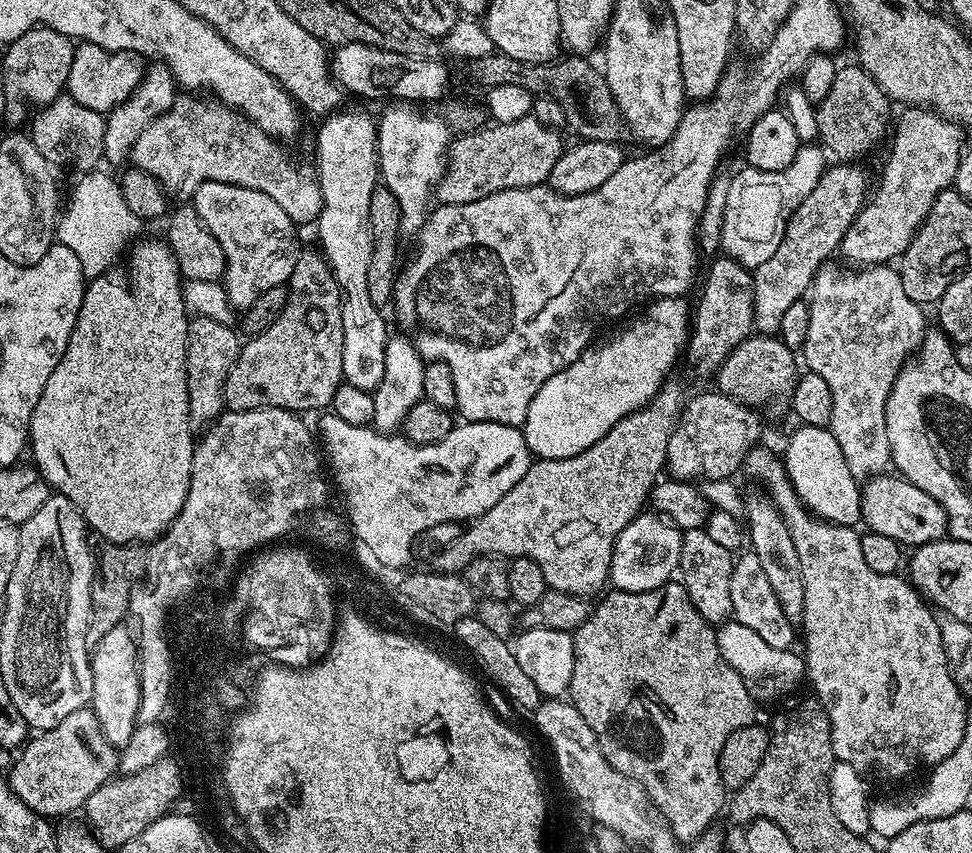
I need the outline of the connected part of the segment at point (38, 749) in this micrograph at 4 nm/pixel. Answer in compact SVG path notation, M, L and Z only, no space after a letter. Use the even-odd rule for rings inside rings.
M87 707L74 710L74 714L62 718L62 722L58 722L58 726L43 729L39 734L33 735L19 749L18 755L12 761L12 767L6 772L6 779L13 794L30 810L34 810L37 816L53 818L52 816L64 816L74 810L83 809L86 798L90 798L90 794L94 794L94 790L98 790L98 786L105 784L117 771L117 768L117 749L104 735L95 712L91 707Z

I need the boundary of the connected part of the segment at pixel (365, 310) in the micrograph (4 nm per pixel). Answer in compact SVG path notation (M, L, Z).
M337 110L331 115L325 115L322 122L324 125L320 128L320 133L316 136L316 164L320 167L320 177L318 183L320 185L320 193L324 199L324 204L320 207L320 215L315 221L314 229L320 235L319 251L324 253L325 260L328 261L330 270L334 274L334 278L340 287L340 309L342 310L342 370L344 371L344 380L350 386L356 386L363 392L373 393L379 386L382 376L385 373L385 355L386 346L390 337L388 324L384 321L385 313L378 306L374 306L374 302L370 302L370 290L366 287L366 269L370 267L370 254L372 253L372 227L370 226L370 198L374 194L374 190L378 187L378 153L376 151L376 133L378 124L375 119L372 120L364 112L344 112L345 110Z

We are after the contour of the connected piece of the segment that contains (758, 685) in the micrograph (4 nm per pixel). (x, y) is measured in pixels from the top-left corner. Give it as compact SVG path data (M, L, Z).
M735 620L727 621L719 627L717 640L723 657L746 682L752 698L759 703L763 704L794 691L805 679L804 660L798 652L767 645L754 630Z

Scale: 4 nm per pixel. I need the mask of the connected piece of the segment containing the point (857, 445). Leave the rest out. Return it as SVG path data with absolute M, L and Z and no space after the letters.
M832 263L821 265L812 280L810 331L802 360L808 363L807 371L818 374L830 386L834 398L830 430L842 446L846 466L857 478L873 478L887 473L892 464L890 438L886 438L886 402L898 374L924 339L925 309L902 290L902 278L895 267L873 264L853 270Z

